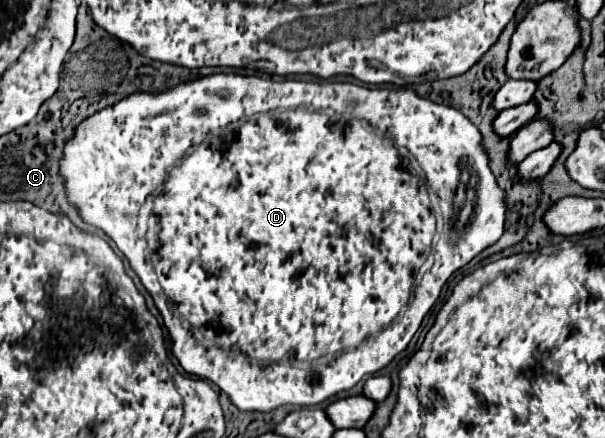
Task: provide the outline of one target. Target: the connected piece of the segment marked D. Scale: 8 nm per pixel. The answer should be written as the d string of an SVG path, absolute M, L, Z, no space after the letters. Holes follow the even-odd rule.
M214 73L158 93L132 93L118 105L86 117L64 143L60 159L68 203L76 207L82 221L102 229L116 243L154 303L155 298L161 300L162 289L176 303L178 319L170 319L166 329L172 341L170 351L180 367L218 385L236 409L260 413L280 405L308 407L324 403L351 389L363 377L384 369L408 347L450 273L502 237L508 209L506 191L500 189L490 171L482 133L454 107L422 99L412 87L374 89L374 85L368 85L367 89L367 83L356 83L358 79L352 75L322 79L312 73L292 73L273 78L272 84L260 75ZM334 95L336 107L338 95L344 107L354 101L354 115L350 115L352 109L344 109L348 113L334 111ZM230 123L238 123L238 131L222 129ZM374 127L392 131L398 147L416 158L423 177L440 197L444 229L436 245L436 263L422 281L414 281L414 277L436 235L428 185L414 167L404 167L402 158L407 156L398 153L394 141L376 133ZM158 187L160 193L152 199L154 207L148 219L148 231L154 231L158 243L150 259L156 276L148 276L147 240L136 231L136 217L144 199ZM354 265L370 265L370 277L368 269L354 269ZM196 275L204 275L204 281L198 281ZM180 321L186 321L190 329L200 331L206 339L214 339L220 351L208 351ZM274 365L300 367L290 369L290 373L274 373Z

